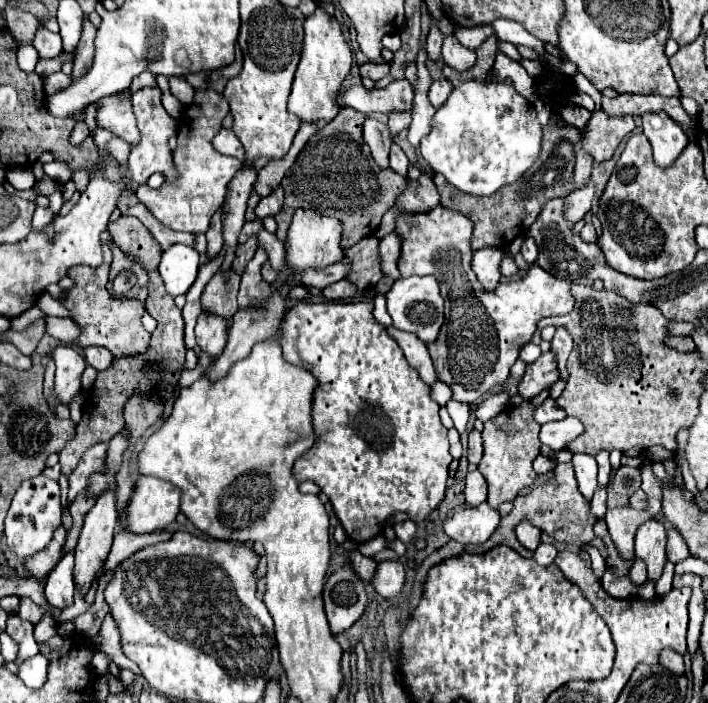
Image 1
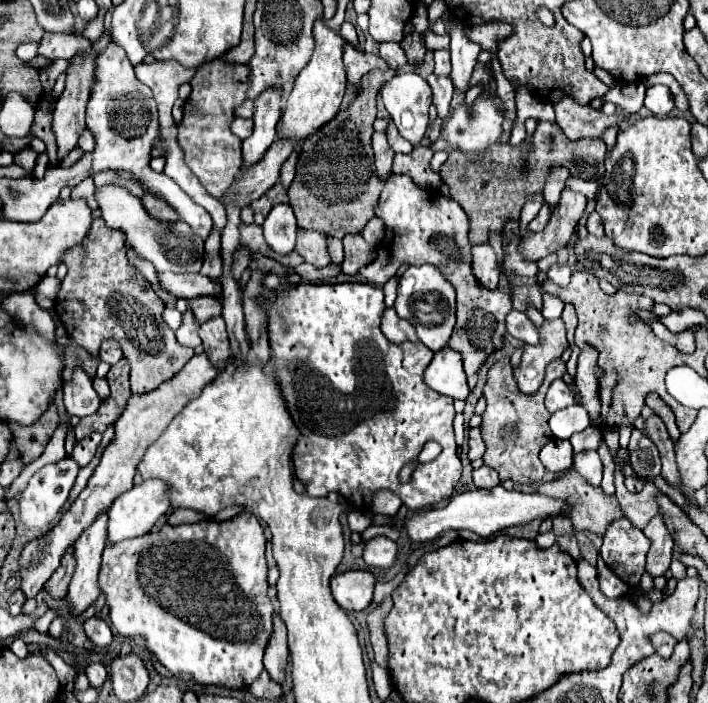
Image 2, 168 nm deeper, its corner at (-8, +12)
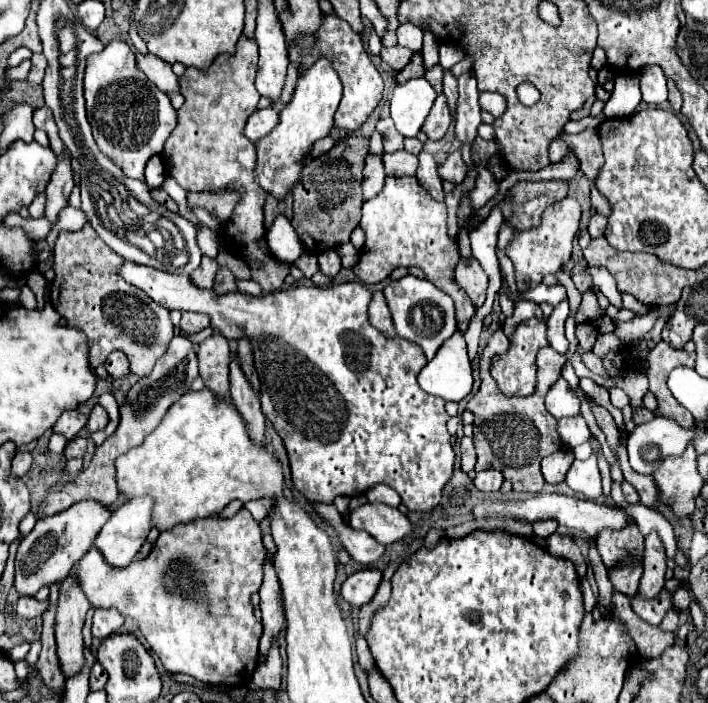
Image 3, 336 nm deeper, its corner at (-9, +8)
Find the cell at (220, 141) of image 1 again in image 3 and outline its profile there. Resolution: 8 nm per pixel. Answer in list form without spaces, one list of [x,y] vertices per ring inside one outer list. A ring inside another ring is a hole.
[[[263,108],[263,110],[255,110],[249,120],[247,120],[247,126],[245,126],[245,136],[251,140],[251,142],[257,142],[261,140],[263,136],[267,136],[275,124],[279,122],[279,112],[275,108]]]

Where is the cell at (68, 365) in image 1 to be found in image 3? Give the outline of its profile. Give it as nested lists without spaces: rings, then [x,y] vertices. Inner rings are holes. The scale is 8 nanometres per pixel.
[[[67,410],[67,412],[63,412],[61,418],[55,422],[53,432],[63,434],[67,440],[73,440],[85,424],[87,424],[87,416],[83,416],[79,410]]]

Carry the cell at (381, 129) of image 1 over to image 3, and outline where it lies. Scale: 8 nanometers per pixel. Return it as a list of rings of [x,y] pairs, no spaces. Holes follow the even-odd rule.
[[[367,156],[365,168],[363,168],[363,200],[375,198],[385,182],[385,172],[383,172],[383,162],[379,156]]]

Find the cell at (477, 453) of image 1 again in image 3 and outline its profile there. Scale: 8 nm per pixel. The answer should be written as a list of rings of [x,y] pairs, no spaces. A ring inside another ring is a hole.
[[[465,436],[461,440],[461,468],[463,468],[463,472],[471,472],[475,466],[475,460],[477,460],[477,456],[475,456],[475,448],[473,448],[473,440]]]

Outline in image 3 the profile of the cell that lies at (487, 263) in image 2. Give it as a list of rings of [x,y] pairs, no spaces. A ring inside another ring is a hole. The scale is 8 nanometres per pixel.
[[[461,258],[455,266],[455,282],[467,292],[475,308],[479,308],[485,302],[485,290],[487,290],[487,274],[479,266],[475,258]]]

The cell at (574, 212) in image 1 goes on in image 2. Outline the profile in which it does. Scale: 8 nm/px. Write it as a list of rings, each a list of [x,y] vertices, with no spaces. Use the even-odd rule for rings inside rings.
[[[566,188],[562,192],[560,204],[552,210],[552,218],[546,224],[546,228],[540,234],[528,234],[528,238],[522,240],[520,244],[520,252],[528,260],[536,262],[548,256],[550,252],[564,248],[574,234],[574,226],[584,214],[584,208],[586,208],[586,196]]]

